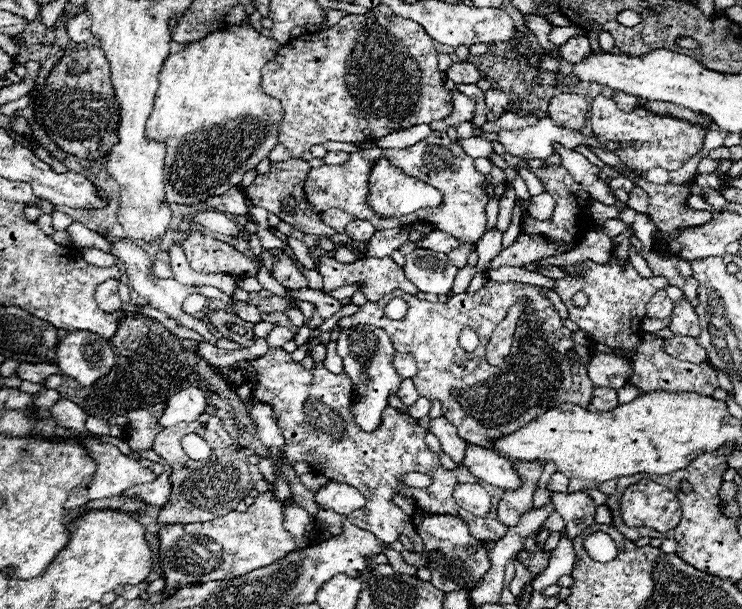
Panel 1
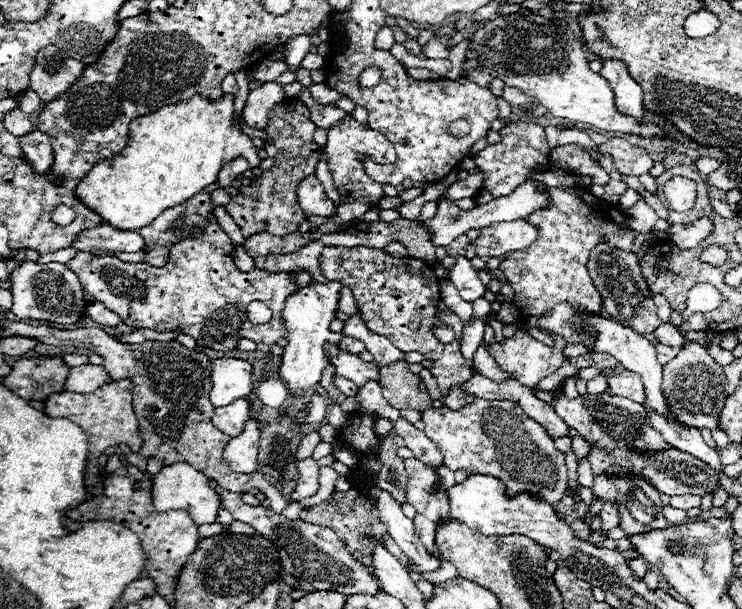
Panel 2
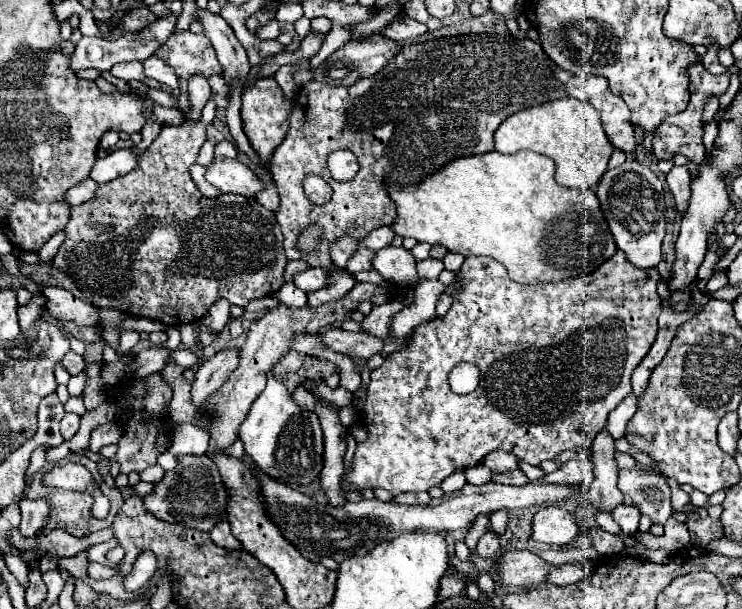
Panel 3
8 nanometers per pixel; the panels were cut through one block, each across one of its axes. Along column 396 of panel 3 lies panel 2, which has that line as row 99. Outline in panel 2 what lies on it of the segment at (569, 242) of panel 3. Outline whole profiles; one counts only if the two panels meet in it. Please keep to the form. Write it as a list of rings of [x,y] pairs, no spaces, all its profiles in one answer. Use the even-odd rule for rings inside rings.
[[[196,94],[196,98],[188,98],[188,102],[164,106],[158,112],[132,120],[128,146],[110,160],[96,164],[76,186],[76,194],[110,226],[134,232],[152,224],[152,220],[162,210],[178,206],[194,194],[198,194],[202,188],[214,184],[220,168],[238,156],[244,156],[250,168],[260,166],[260,158],[256,154],[256,148],[252,146],[252,140],[234,122],[234,96],[224,94],[218,100],[206,100],[200,94]]]

